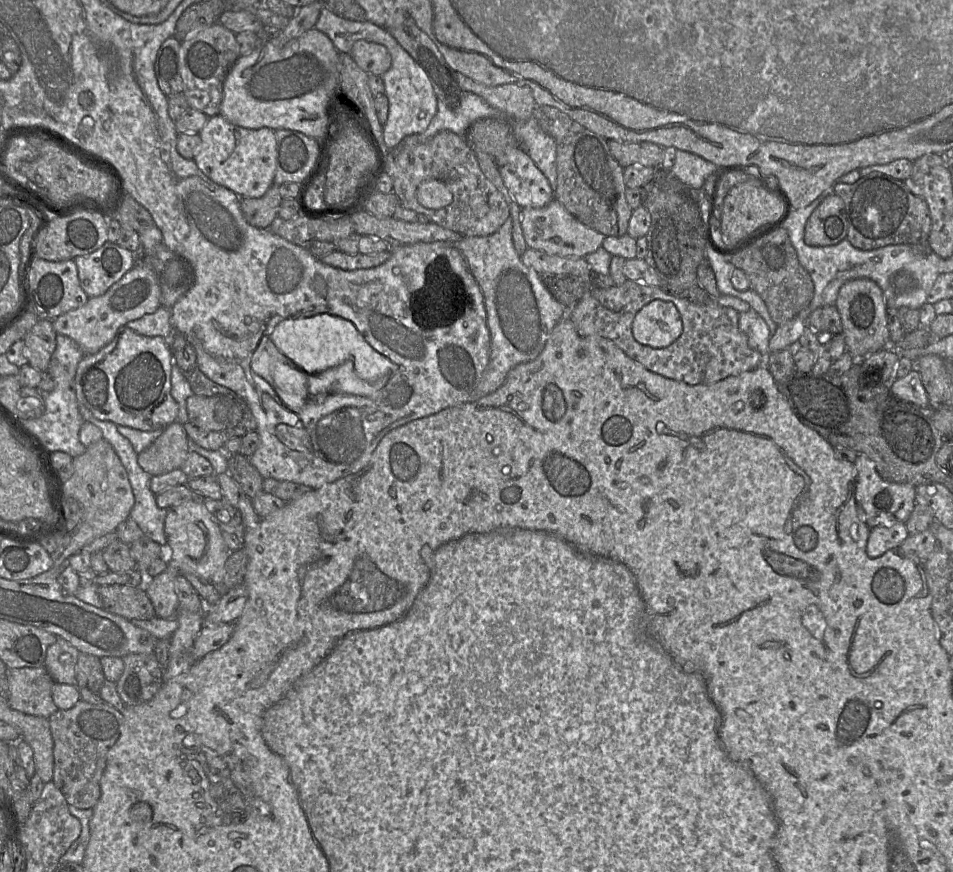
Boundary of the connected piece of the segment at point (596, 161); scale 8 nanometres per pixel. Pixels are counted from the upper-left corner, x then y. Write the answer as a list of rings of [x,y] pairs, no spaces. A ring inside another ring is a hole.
[[[536,105],[533,117],[556,142],[557,187],[554,198],[577,220],[605,237],[627,234],[633,210],[625,197],[624,168],[611,155],[608,141],[555,107]]]

